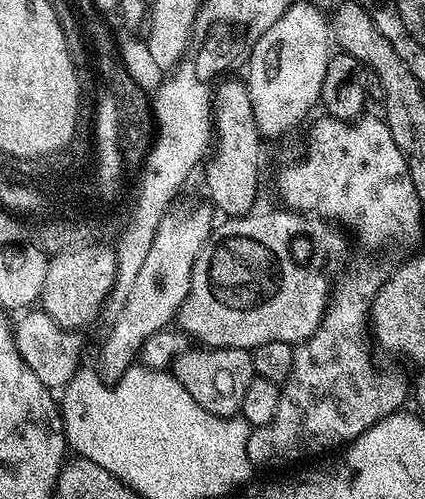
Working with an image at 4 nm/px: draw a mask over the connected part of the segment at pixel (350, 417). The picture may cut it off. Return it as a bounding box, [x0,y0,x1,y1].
[247,268,409,468]

